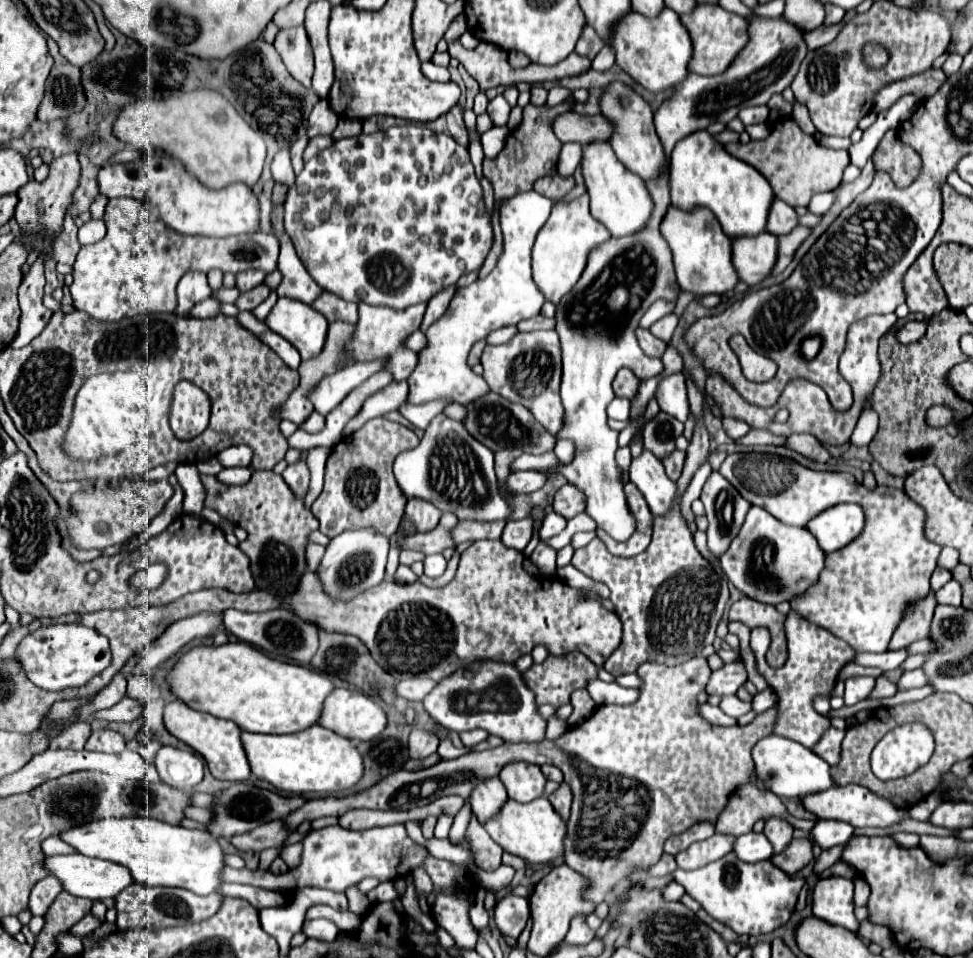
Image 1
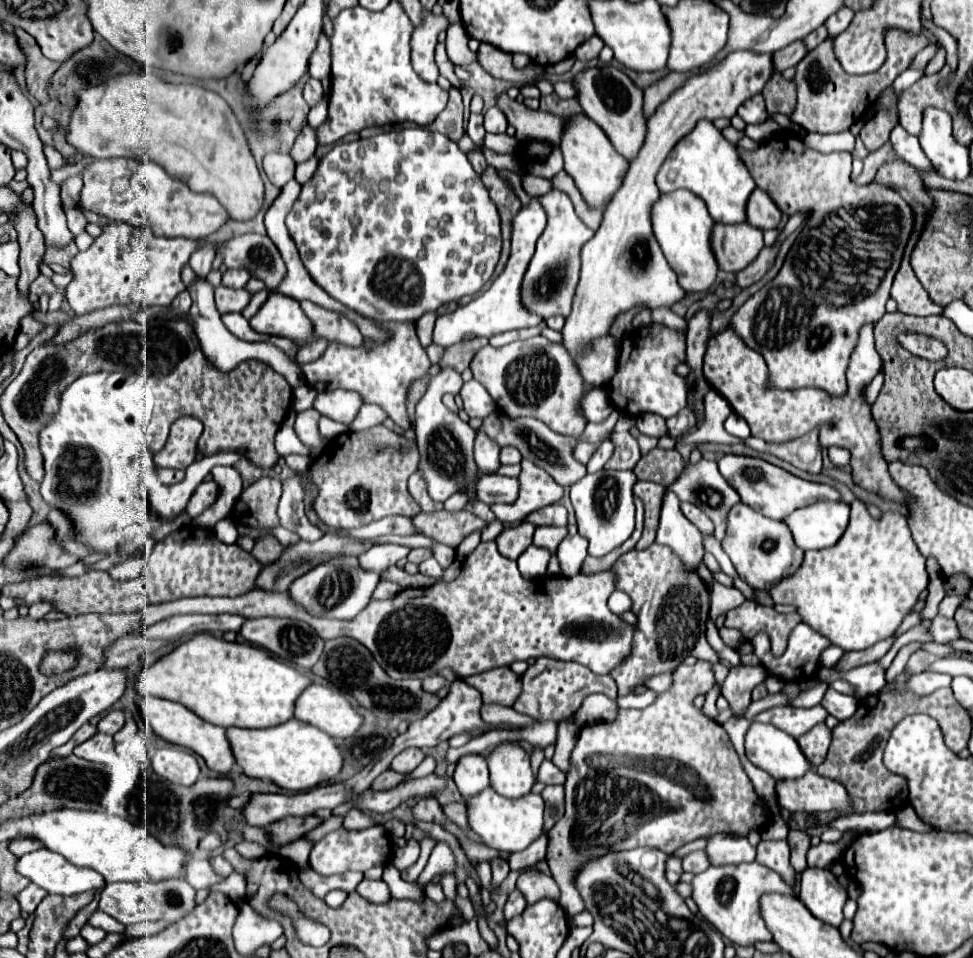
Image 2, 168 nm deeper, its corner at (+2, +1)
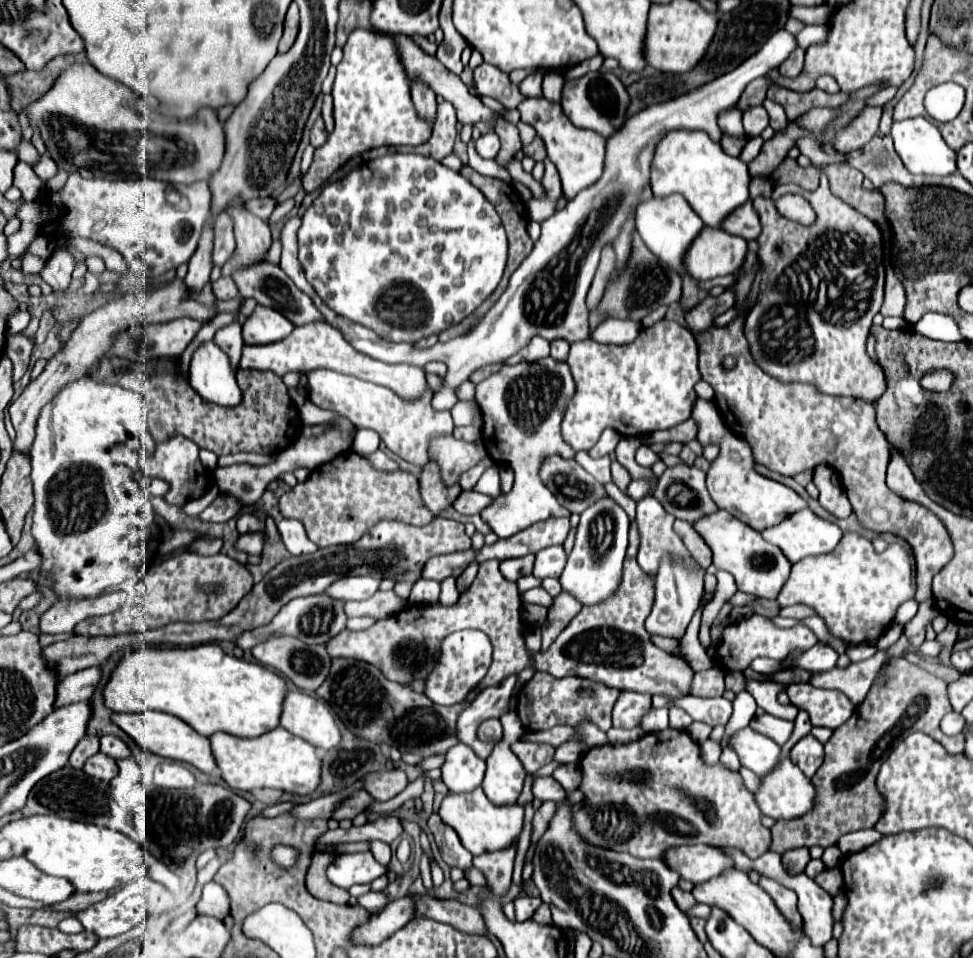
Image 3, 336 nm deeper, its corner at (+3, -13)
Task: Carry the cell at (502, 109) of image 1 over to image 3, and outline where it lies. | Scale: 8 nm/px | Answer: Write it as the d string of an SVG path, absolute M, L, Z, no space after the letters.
M488 132L488 134L482 134L478 140L476 140L476 150L482 158L496 158L498 152L500 152L500 138L494 134L494 132Z

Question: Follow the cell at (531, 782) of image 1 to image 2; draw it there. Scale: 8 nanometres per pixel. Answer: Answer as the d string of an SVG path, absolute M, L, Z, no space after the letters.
M517 742L499 744L487 756L487 764L491 774L491 788L497 794L505 798L517 798L531 792L535 778L529 766L529 754L517 746Z

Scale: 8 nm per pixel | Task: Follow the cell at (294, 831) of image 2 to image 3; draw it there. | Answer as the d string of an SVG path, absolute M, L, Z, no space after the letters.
M380 816L378 820L366 822L364 826L356 828L352 826L350 830L328 830L318 838L318 844L340 844L340 842L362 842L362 840L382 840L386 844L392 844L396 838L402 834L402 824L394 816Z

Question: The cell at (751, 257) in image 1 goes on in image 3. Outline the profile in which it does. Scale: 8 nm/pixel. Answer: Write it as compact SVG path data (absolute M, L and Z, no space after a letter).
M706 226L688 250L688 274L702 282L734 274L742 270L746 254L748 242L744 238Z

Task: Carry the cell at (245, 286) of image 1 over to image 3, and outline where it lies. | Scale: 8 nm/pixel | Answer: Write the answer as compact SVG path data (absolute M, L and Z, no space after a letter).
M220 278L218 282L212 284L212 290L214 290L216 298L220 298L220 300L232 300L238 296L238 288L232 282L232 278Z

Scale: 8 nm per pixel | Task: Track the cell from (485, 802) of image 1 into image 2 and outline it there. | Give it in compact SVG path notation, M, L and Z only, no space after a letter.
M481 754L461 756L455 766L453 780L463 798L469 798L469 796L481 792L483 788L487 788L489 786L489 770L487 770L485 758Z

